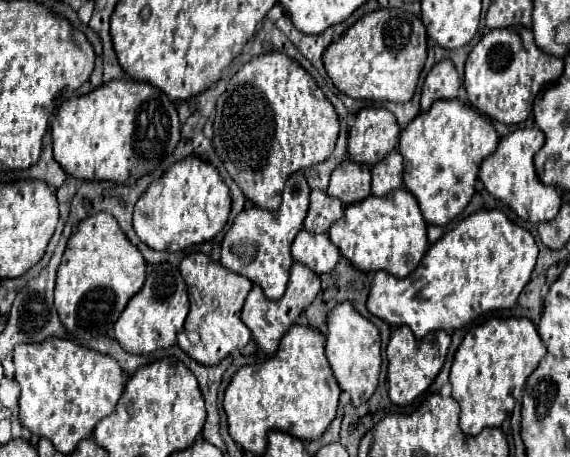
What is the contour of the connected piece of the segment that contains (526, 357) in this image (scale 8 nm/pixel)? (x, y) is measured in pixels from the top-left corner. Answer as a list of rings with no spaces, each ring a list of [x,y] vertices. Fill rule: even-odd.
[[[492,318],[474,326],[462,340],[450,370],[452,398],[460,402],[460,428],[468,436],[480,434],[488,426],[500,426],[522,398],[526,378],[546,356],[534,324],[528,318]]]

